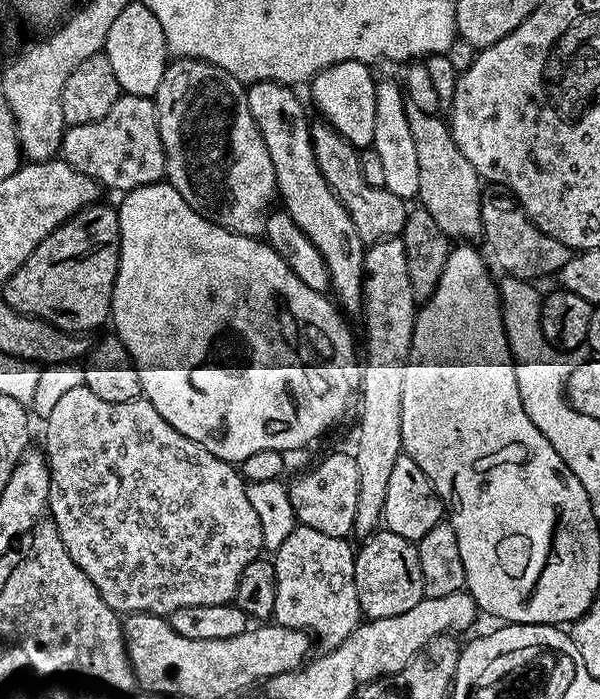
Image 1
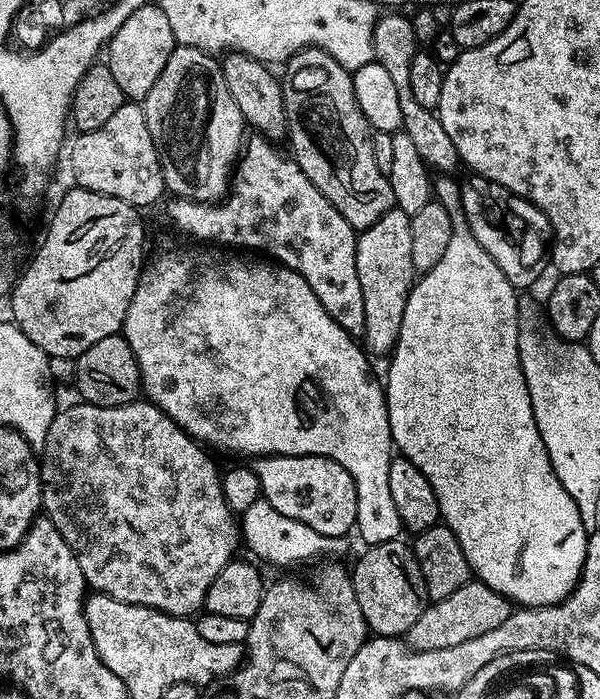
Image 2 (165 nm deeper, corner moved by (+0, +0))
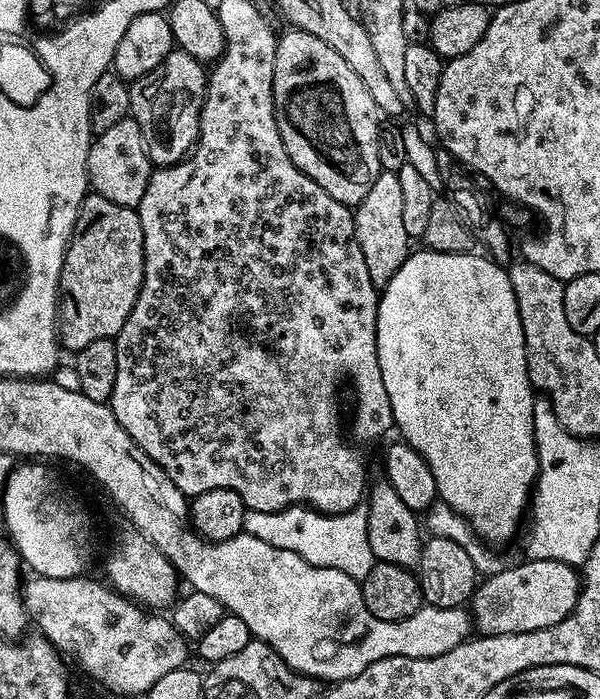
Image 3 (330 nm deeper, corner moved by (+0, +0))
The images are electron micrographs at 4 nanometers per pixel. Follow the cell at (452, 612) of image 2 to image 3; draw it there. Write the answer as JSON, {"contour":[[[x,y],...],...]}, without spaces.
{"contour":[[[527,559],[522,564],[503,567],[477,583],[470,599],[470,619],[481,636],[529,633],[557,625],[577,604],[580,581],[573,565],[552,559]]]}

